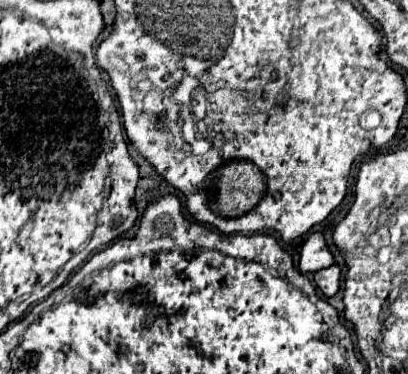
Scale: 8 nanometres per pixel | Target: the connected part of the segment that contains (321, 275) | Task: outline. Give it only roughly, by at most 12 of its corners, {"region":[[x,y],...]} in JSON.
{"region":[[328,266],[314,274],[316,286],[330,298],[340,288],[340,268]]}

